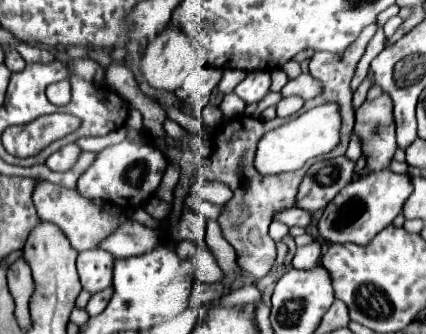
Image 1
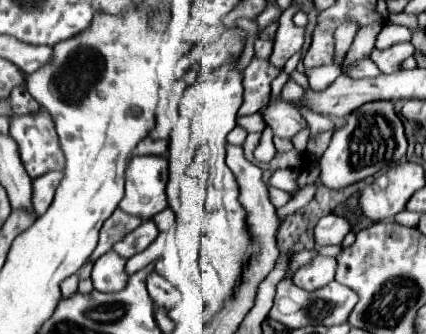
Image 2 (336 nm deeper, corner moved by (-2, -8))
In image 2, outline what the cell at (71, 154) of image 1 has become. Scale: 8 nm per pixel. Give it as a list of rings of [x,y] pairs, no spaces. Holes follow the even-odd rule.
[[[48,172],[32,180],[32,208],[36,216],[42,216],[48,210],[60,180],[62,180],[62,172]]]

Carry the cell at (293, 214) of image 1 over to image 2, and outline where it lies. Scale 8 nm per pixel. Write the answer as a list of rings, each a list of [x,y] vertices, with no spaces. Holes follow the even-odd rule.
[[[328,214],[316,224],[314,236],[316,236],[318,246],[328,246],[328,244],[342,244],[342,240],[348,232],[350,232],[348,220],[340,218],[336,214]]]

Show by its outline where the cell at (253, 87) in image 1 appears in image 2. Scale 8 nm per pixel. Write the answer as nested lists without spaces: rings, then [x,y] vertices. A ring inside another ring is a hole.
[[[282,98],[276,102],[268,102],[264,112],[264,122],[272,128],[276,136],[286,140],[292,140],[300,130],[308,128],[308,122],[304,120],[304,116]]]

